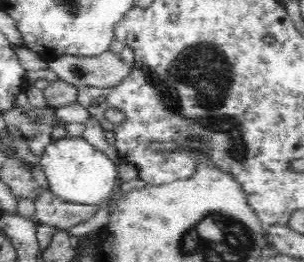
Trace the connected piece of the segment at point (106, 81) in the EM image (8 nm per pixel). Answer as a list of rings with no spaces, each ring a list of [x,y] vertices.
[[[109,50],[99,56],[59,56],[51,60],[48,68],[63,82],[77,88],[107,88],[122,81],[132,69],[120,57]]]

